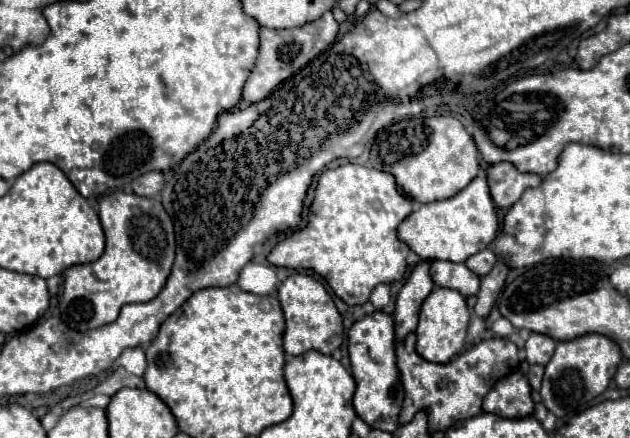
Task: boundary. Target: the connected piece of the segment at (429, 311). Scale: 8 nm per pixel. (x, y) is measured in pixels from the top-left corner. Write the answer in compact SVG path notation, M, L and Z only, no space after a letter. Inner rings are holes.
M434 287L432 293L424 299L422 309L420 309L420 323L418 323L418 329L416 329L416 337L418 337L416 351L426 361L448 363L464 347L466 331L468 331L468 321L470 321L470 311L466 307L464 295L460 295L454 289Z

